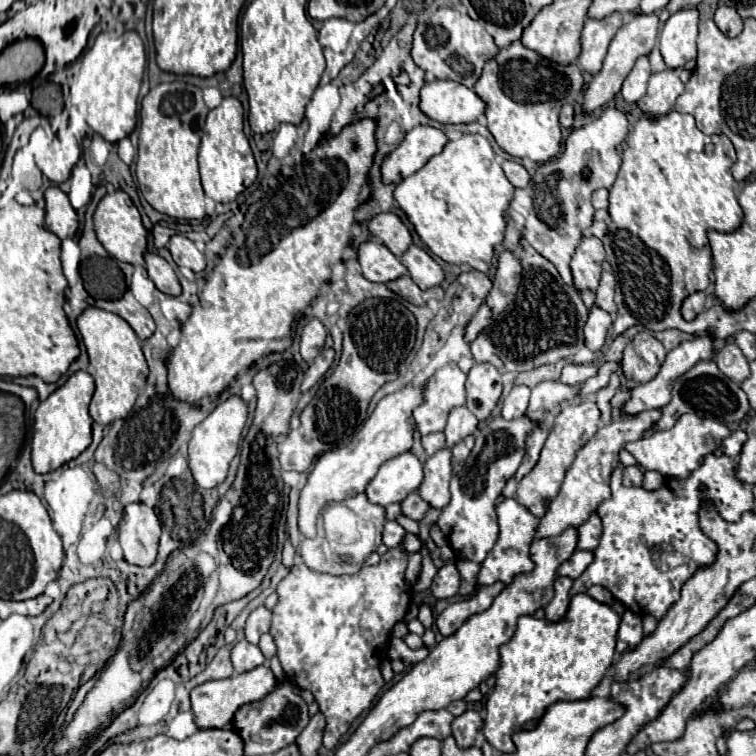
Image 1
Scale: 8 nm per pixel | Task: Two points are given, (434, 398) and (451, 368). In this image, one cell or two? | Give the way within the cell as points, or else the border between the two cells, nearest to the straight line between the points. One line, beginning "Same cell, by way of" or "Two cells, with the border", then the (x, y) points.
Same cell, by way of (443, 384)

